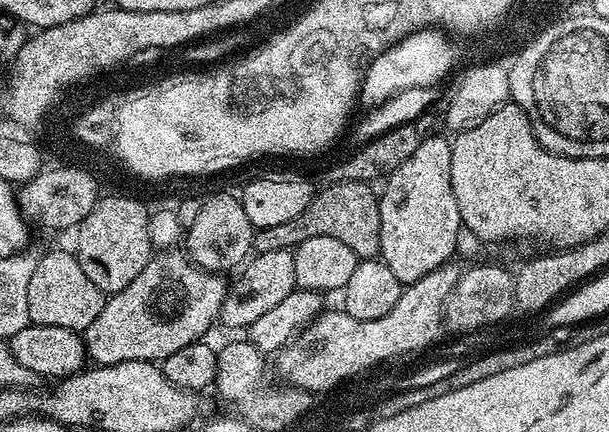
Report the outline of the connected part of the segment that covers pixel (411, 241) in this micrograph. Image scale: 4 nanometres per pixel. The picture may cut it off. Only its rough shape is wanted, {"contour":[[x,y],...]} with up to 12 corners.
{"contour":[[448,136],[423,139],[380,190],[380,260],[402,286],[450,260],[463,226]]}

